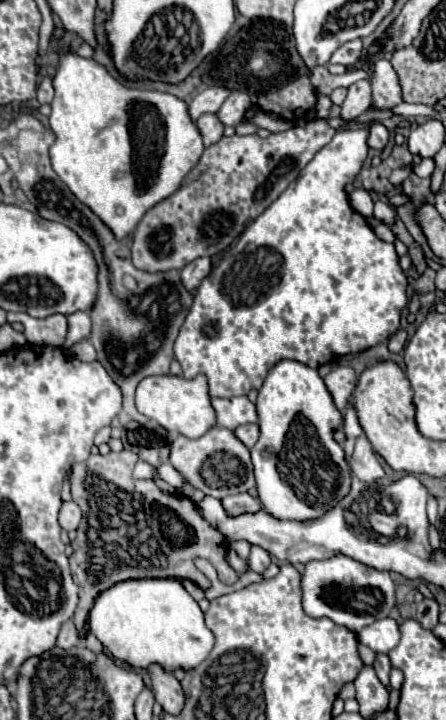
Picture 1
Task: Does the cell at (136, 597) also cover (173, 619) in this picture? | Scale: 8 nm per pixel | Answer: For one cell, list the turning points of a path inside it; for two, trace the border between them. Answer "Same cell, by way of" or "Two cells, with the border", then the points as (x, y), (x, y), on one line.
Same cell, by way of (156, 606)

